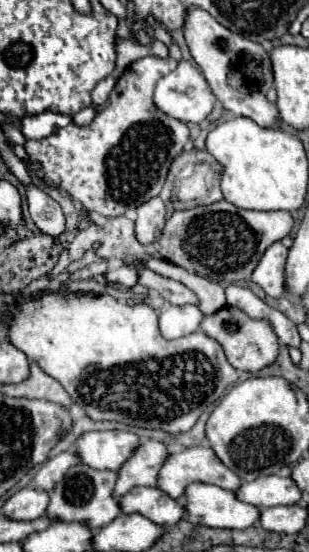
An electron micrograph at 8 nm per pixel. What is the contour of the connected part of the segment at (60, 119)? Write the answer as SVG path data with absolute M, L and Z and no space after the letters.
M43 112L37 116L25 116L21 118L21 132L25 138L45 138L53 134L57 128L69 126L73 122L67 114L55 114L55 112Z

